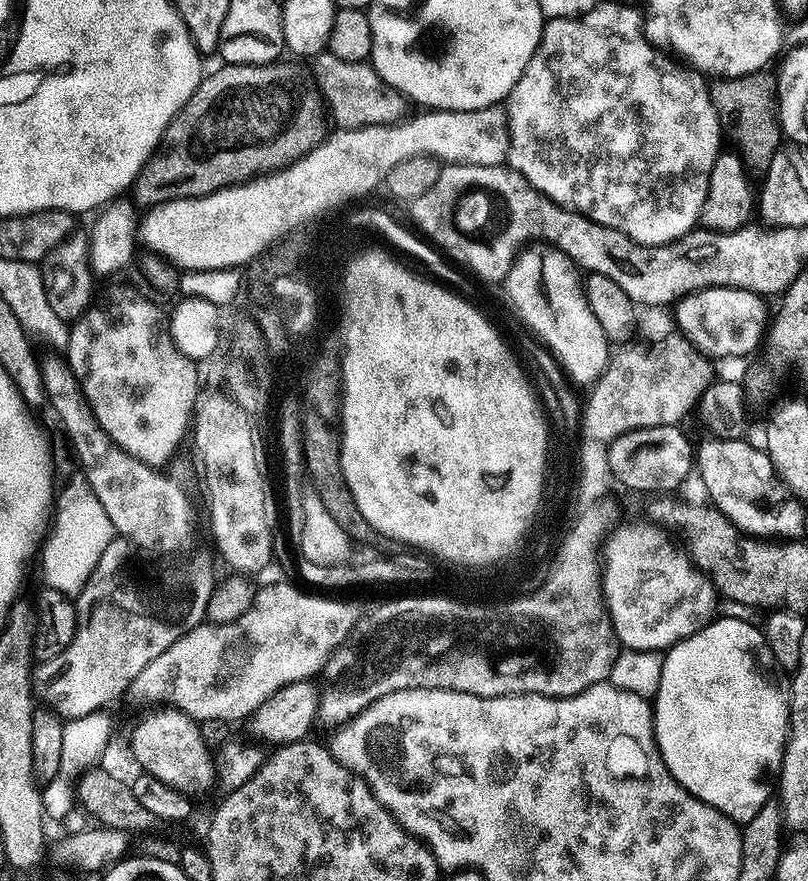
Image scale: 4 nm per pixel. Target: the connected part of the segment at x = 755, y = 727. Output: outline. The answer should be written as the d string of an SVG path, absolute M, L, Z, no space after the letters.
M720 616L713 619L702 630L690 634L690 638L679 640L671 648L664 652L662 662L662 682L658 682L658 690L654 697L654 723L656 726L656 745L670 770L670 774L690 794L694 794L702 802L714 806L722 814L726 814L734 823L743 825L762 810L767 800L773 799L774 785L780 775L780 764L784 761L784 745L788 742L788 719L790 718L790 695L789 685L780 675L779 667L769 663L770 653L767 644L764 643L763 631L751 620L739 620L729 616Z

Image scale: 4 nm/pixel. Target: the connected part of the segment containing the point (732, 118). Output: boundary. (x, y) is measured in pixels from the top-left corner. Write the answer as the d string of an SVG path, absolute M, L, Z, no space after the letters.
M765 70L738 78L728 77L715 79L709 85L711 101L719 116L721 131L730 138L735 151L745 167L754 172L767 171L776 151L783 141L783 128L780 127L779 96L777 94L776 76Z

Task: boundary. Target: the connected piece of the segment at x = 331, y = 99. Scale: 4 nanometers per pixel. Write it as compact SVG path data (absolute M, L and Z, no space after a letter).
M323 51L315 57L314 64L325 96L341 129L399 124L409 115L410 101L397 88L390 86L372 69L371 63L342 62L330 51Z

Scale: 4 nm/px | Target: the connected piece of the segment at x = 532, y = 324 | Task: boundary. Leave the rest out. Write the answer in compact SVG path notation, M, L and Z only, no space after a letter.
M532 242L521 251L510 266L508 279L507 303L514 309L525 329L531 330L564 370L573 385L586 384L592 386L599 380L607 367L610 348L606 334L602 334L602 326L598 318L594 318L594 310L590 310L588 298L584 293L584 280L578 265L562 249L549 242Z

